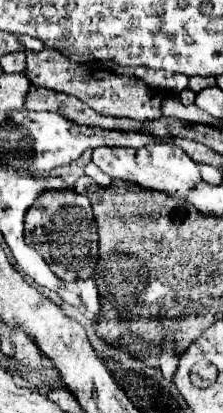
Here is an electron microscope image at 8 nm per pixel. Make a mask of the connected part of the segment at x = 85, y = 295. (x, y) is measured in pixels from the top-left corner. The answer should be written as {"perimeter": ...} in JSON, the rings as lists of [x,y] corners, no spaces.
{"perimeter":[[[77,280],[77,286],[81,290],[81,298],[89,304],[85,304],[87,310],[93,308],[93,312],[99,312],[101,310],[101,298],[99,298],[99,290],[95,286],[95,280]]]}

